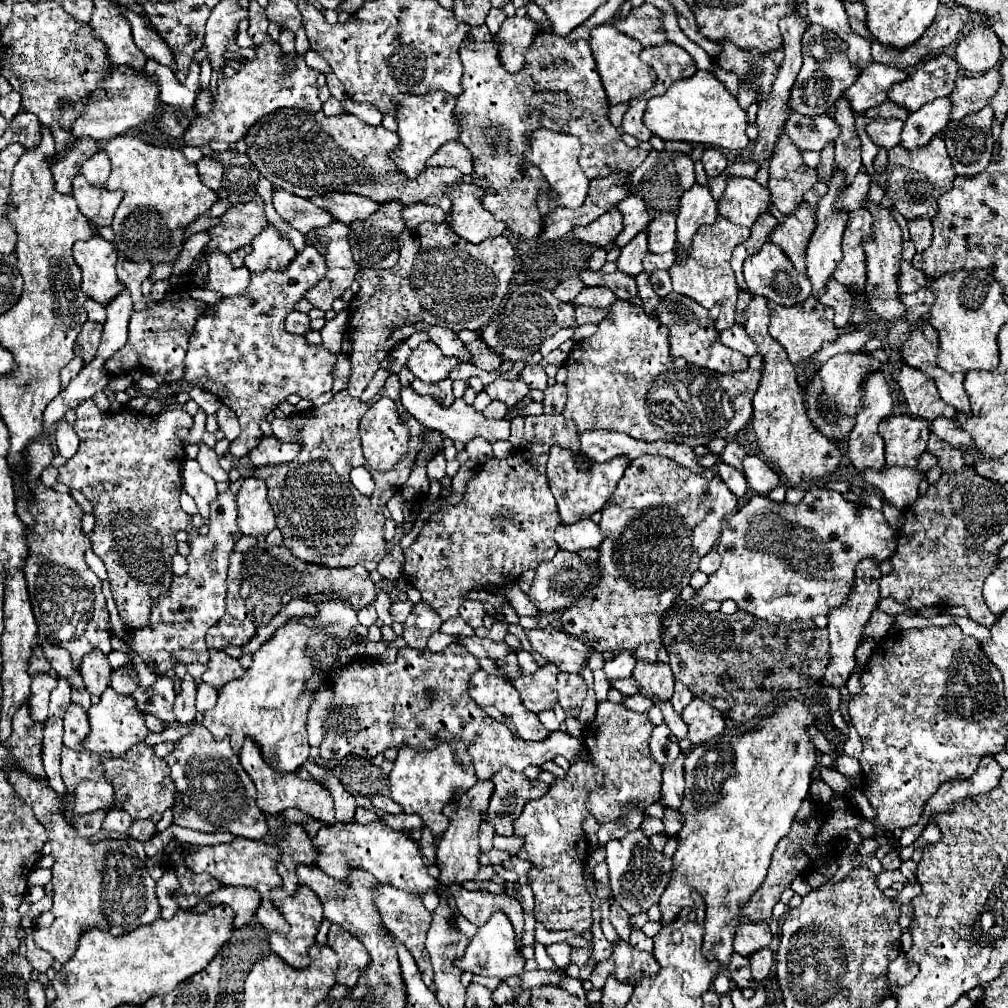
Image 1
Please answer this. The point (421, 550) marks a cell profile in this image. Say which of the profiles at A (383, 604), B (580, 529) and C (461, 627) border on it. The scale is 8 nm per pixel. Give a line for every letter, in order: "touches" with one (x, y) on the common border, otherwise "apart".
A: apart
B: touches (554, 537)
C: touches (450, 617)

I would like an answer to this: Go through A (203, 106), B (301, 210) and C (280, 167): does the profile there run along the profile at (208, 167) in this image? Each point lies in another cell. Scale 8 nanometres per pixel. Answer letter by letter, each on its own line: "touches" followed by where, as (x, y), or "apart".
A: apart
B: apart
C: apart

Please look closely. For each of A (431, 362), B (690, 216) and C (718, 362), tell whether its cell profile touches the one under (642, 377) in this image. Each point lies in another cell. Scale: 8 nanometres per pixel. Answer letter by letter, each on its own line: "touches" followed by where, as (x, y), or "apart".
A: apart
B: apart
C: touches (691, 362)

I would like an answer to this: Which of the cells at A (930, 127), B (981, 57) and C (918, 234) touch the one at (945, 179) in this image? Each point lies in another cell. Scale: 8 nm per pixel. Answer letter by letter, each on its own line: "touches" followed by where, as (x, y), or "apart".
A: touches (919, 146)
B: apart
C: touches (920, 217)

